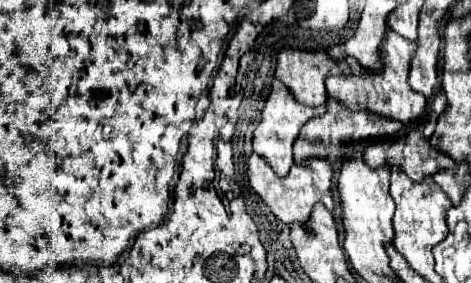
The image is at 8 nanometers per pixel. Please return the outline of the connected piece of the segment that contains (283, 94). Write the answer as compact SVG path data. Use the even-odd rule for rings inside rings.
M273 80L271 86L271 94L267 98L267 104L263 108L263 118L259 122L259 126L253 132L253 150L265 158L265 162L273 168L273 172L277 176L285 176L289 172L289 168L293 166L293 144L297 140L299 130L303 128L303 124L315 116L325 114L325 106L317 106L317 108L309 108L305 104L299 104L297 100L293 100L291 92L285 88L285 84L281 84L279 80Z

